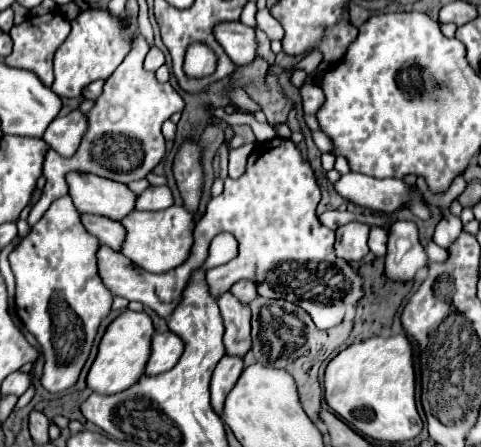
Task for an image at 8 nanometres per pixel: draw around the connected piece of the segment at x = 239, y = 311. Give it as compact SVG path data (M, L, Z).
M225 292L217 304L221 310L223 324L225 324L223 342L225 342L227 354L245 358L245 354L251 350L251 310L249 306L243 306L229 292Z

